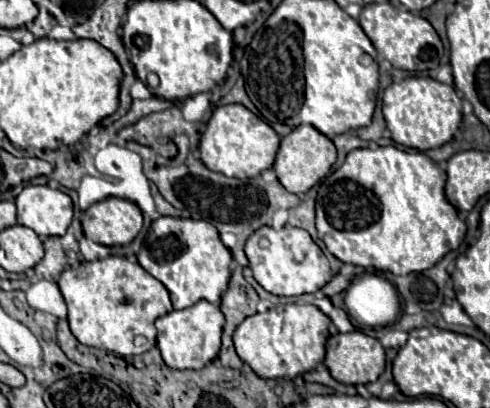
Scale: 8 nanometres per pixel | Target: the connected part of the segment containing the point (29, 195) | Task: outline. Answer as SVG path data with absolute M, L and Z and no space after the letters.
M28 185L22 189L22 193L16 197L18 207L18 223L24 227L30 227L40 237L52 237L52 235L64 235L70 221L72 221L72 199L60 189L52 189L48 185Z

